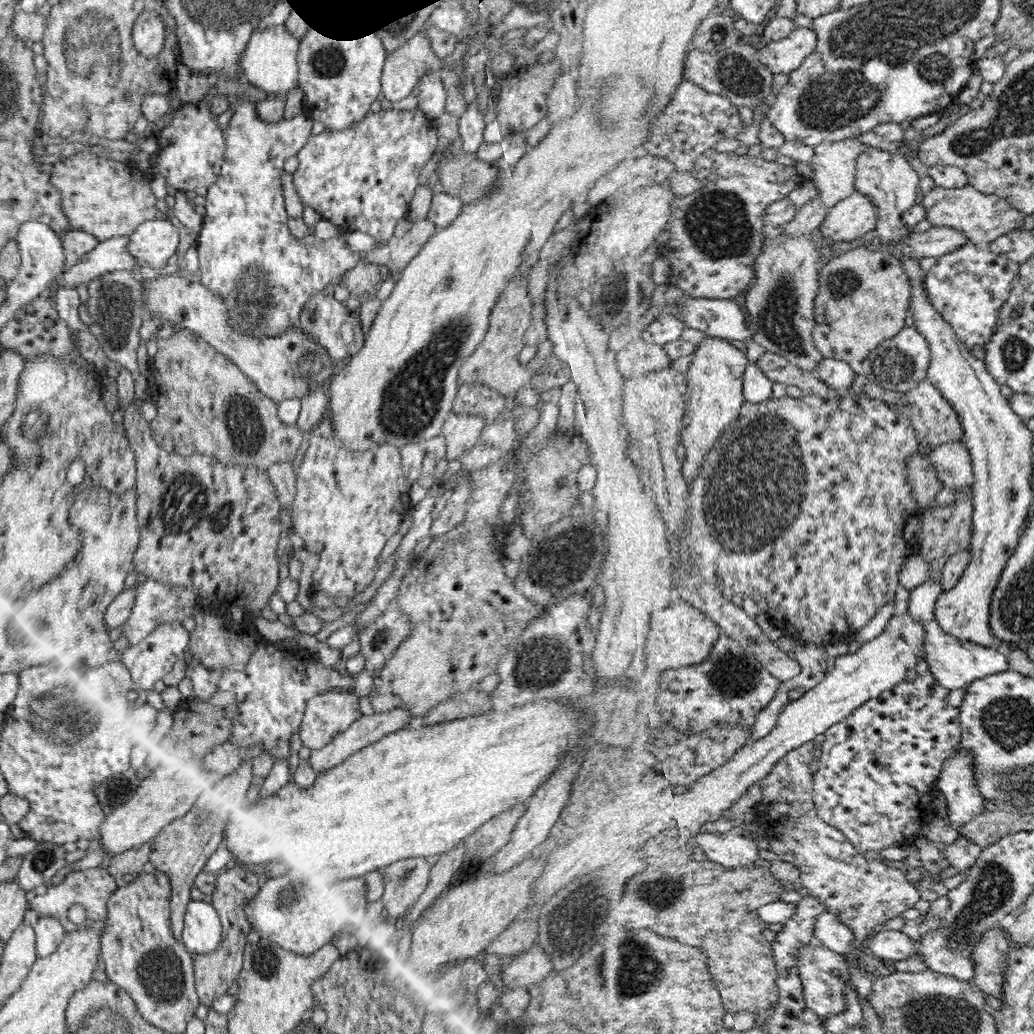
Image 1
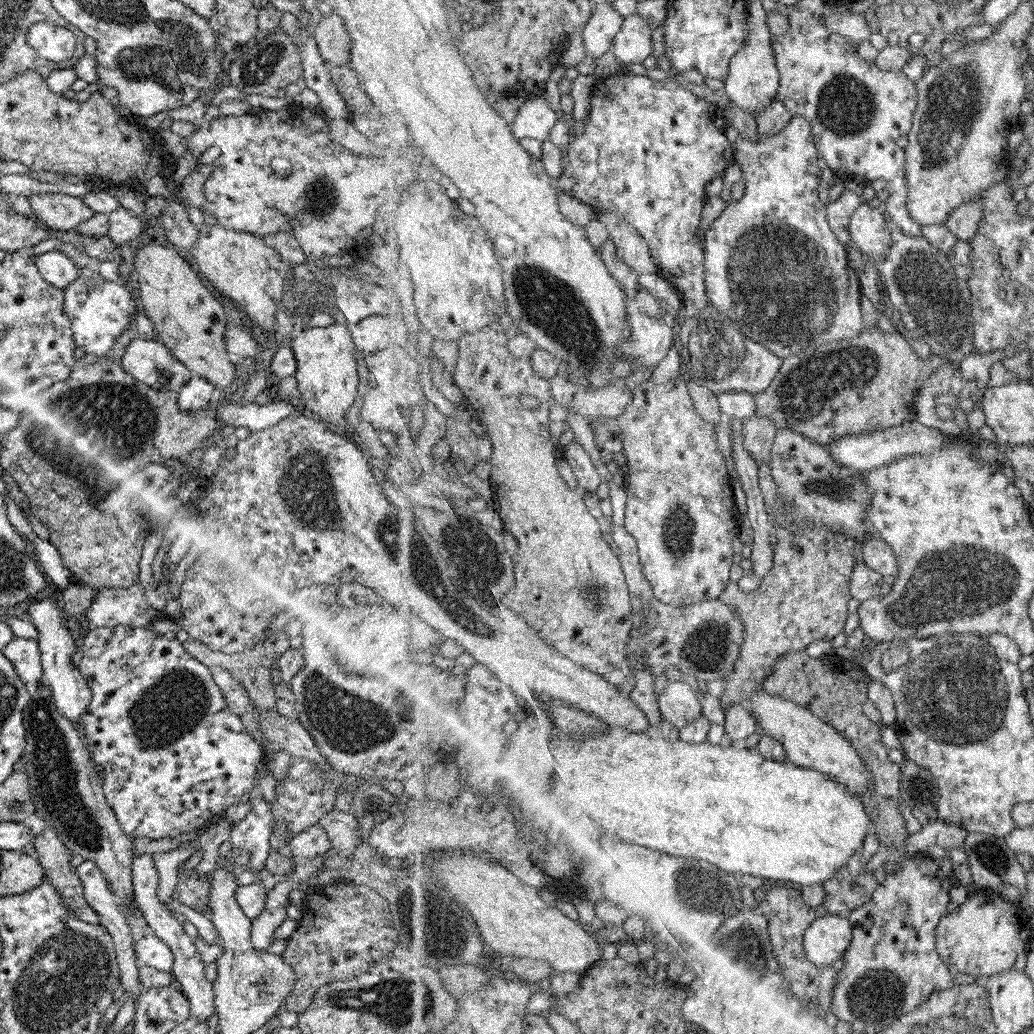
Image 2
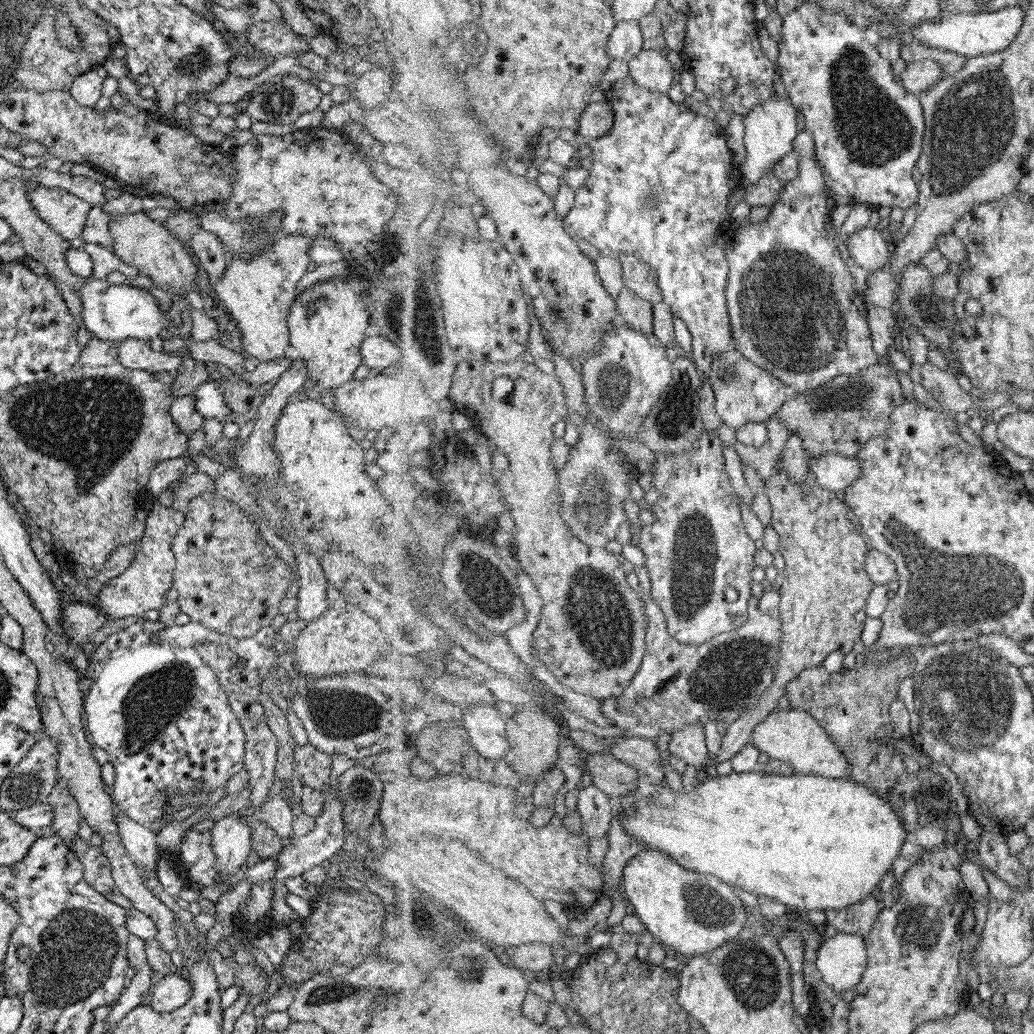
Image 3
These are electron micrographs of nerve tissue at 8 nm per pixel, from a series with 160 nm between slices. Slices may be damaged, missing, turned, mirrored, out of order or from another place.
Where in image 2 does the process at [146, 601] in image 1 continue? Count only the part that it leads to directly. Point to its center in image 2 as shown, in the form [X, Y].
[866, 584]

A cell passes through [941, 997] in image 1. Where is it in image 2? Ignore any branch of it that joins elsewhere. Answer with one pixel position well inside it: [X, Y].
[158, 1010]

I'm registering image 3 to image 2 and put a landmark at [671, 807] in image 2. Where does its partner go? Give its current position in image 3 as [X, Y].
[688, 832]

